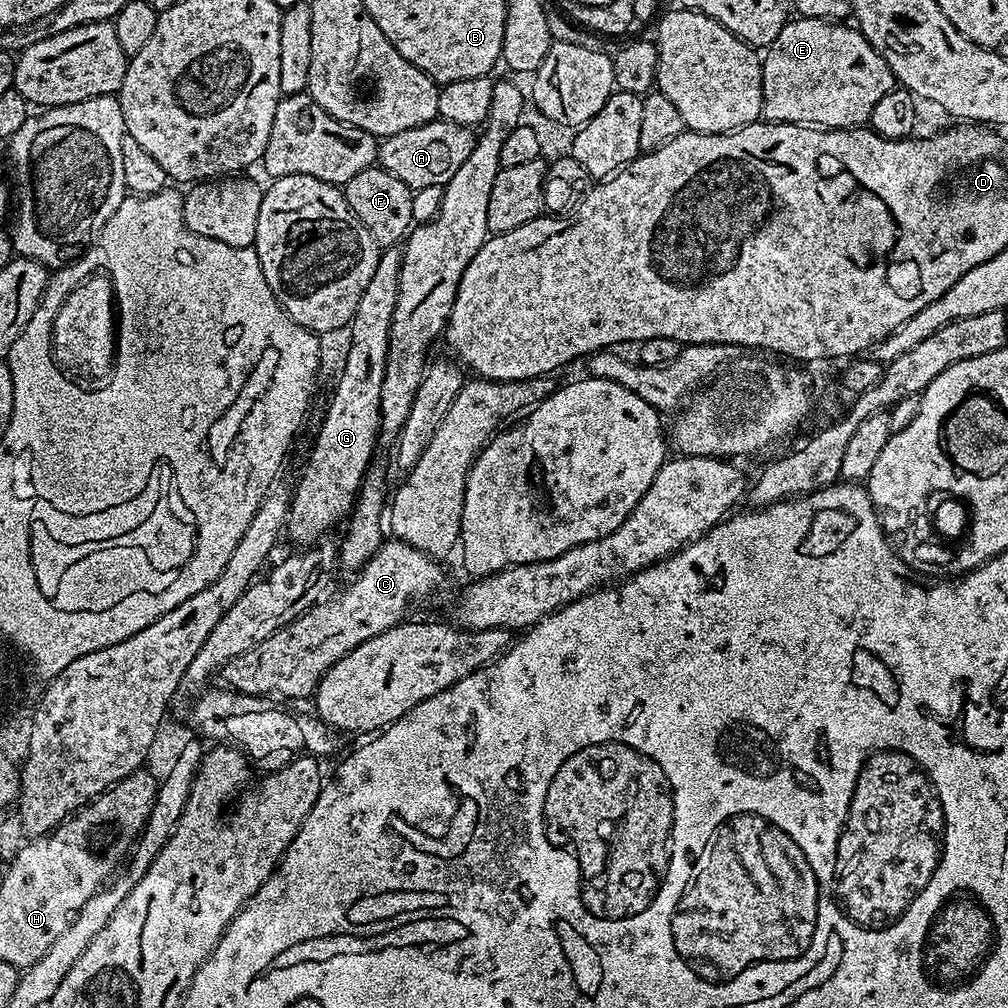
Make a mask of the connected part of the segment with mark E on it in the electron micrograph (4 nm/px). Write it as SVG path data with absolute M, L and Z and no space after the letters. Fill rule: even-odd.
M813 16L789 19L778 38L769 44L762 56L762 113L765 121L774 124L802 124L825 130L854 128L869 123L874 106L897 87L886 58L861 34L859 28L844 22L819 20Z

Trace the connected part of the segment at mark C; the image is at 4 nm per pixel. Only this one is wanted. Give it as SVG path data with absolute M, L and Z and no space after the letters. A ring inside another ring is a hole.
M388 538L381 543L380 549L376 551L368 561L365 562L364 567L355 573L356 576L340 593L337 594L333 600L327 598L321 599L319 602L312 605L303 616L296 620L290 621L286 627L278 629L274 634L270 634L270 638L266 638L266 642L262 642L258 646L254 646L254 650L246 650L245 653L238 654L237 657L226 661L219 669L218 676L224 680L223 683L229 689L235 690L246 696L258 696L261 698L269 698L268 696L285 696L288 700L300 700L303 696L311 697L316 691L316 687L320 684L320 679L324 677L326 672L329 672L332 667L346 654L350 654L350 650L354 650L358 646L362 646L362 642L370 642L370 638L374 638L378 634L382 634L386 630L390 630L394 626L405 623L409 619L408 611L411 610L415 604L424 604L431 598L435 592L440 592L444 588L444 572L440 569L441 561L439 559L427 556L422 550L418 550L414 546L410 546L406 542L395 538Z

